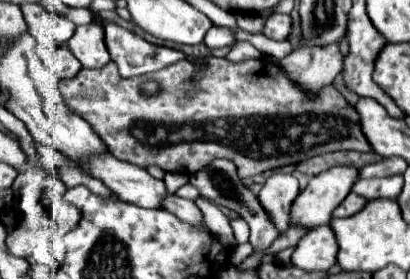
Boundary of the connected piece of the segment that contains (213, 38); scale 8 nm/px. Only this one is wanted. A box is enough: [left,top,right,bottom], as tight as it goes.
[204,26,234,48]

